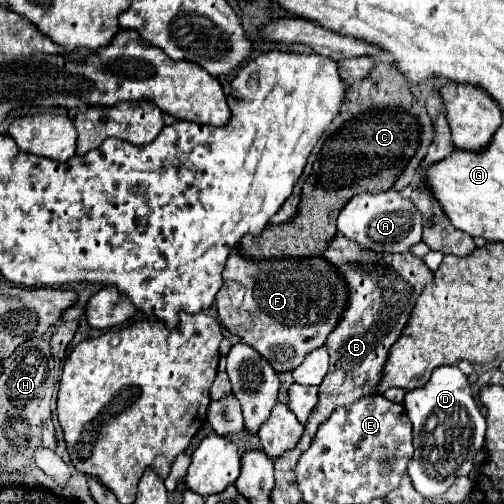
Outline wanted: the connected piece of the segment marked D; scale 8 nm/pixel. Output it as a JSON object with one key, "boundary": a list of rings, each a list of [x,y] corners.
{"boundary":[[[457,366],[435,368],[423,388],[405,394],[405,408],[413,422],[415,454],[409,464],[413,486],[423,498],[443,496],[453,486],[453,480],[471,474],[473,458],[483,446],[487,430],[467,376]]]}

